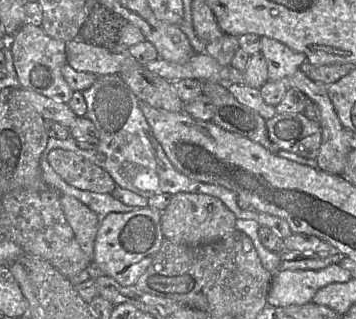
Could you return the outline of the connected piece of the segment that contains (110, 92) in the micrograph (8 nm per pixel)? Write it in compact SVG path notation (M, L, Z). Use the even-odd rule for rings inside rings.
M119 75L97 76L92 86L82 92L87 105L88 118L99 132L98 147L93 151L81 150L76 141L49 138L47 149L63 149L83 157L94 165L105 170L117 187L129 190L145 198L159 194L174 195L177 193L206 194L218 198L236 216L236 229L245 233L253 242L262 265L275 274L281 261L281 254L268 250L261 242L257 222L259 212L243 210L237 204L237 194L215 184L203 183L189 178L179 172L166 156L161 144L154 137L152 130L139 107L139 100L133 95Z

